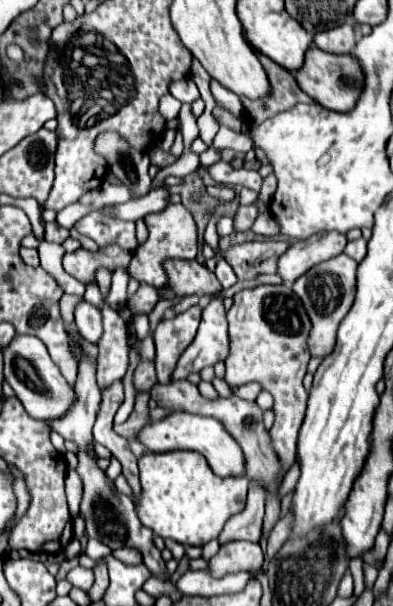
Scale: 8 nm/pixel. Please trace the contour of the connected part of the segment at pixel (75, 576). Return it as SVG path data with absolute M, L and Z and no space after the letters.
M76 566L74 570L68 572L66 580L68 580L72 586L78 586L78 588L82 588L82 590L88 590L88 588L92 586L92 582L94 582L94 574L92 574L92 570L88 570L88 568Z

